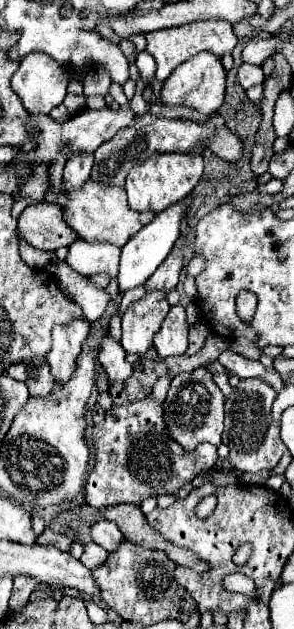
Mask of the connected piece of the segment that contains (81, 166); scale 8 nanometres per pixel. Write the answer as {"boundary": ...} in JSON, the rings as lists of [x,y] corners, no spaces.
{"boundary":[[[74,155],[66,161],[64,167],[64,189],[72,191],[72,189],[80,189],[88,177],[90,177],[90,169],[94,163],[94,155]]]}

